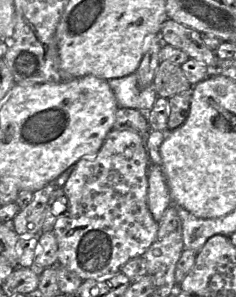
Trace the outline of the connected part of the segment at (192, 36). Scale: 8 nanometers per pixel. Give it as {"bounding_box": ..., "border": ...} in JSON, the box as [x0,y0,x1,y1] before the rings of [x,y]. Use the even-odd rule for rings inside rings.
{"bounding_box":[160,19,219,70],"border":[[[167,19],[162,24],[160,38],[163,44],[181,49],[189,58],[206,65],[210,70],[217,69],[219,59],[205,45],[198,31]]]}

